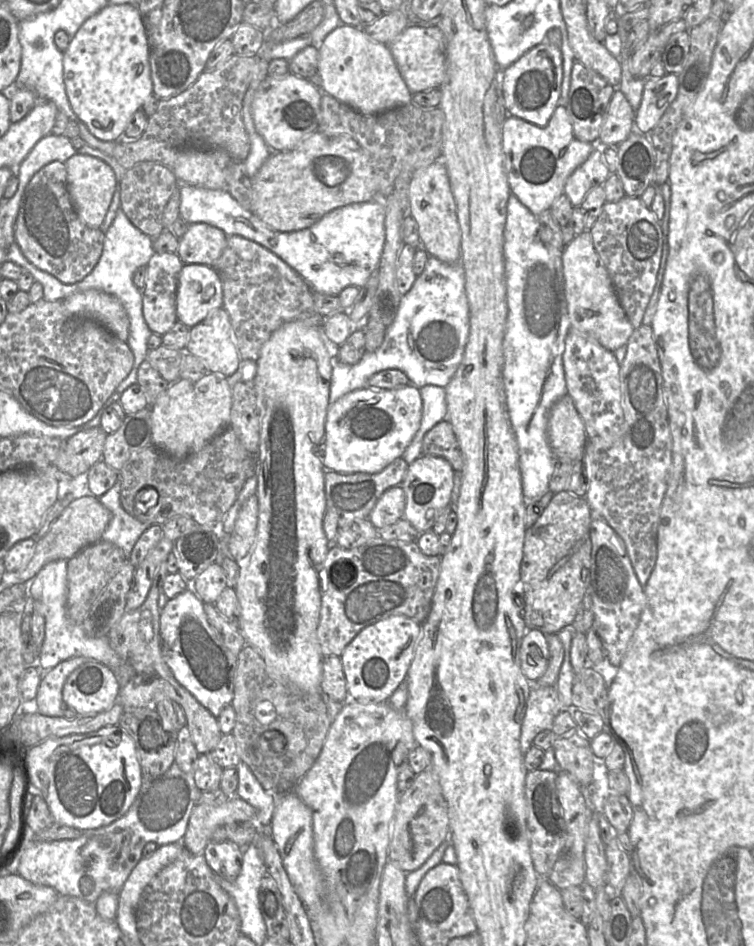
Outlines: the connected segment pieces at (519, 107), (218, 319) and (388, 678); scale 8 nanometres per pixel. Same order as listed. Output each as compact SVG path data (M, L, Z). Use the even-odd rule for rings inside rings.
M540 43L502 71L502 92L508 115L539 127L546 126L558 105L561 94L563 80L561 48Z
M223 307L190 328L185 352L198 357L206 372L228 377L237 371L241 357L232 336L229 315Z
M403 615L391 616L362 629L340 656L349 698L355 701L387 702L406 680L421 634L422 624Z

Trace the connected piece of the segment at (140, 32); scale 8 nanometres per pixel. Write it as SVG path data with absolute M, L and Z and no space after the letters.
M136 5L103 8L88 18L63 53L63 80L72 110L102 141L120 141L131 116L153 95L148 38Z

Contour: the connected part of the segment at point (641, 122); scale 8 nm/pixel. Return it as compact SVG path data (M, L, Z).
M675 74L646 79L642 100L635 113L636 130L633 132L648 134L675 100L677 93L678 78Z

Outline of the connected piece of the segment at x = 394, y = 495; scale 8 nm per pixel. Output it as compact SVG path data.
M390 487L378 499L368 519L379 530L402 519L405 506L406 494L403 487Z

